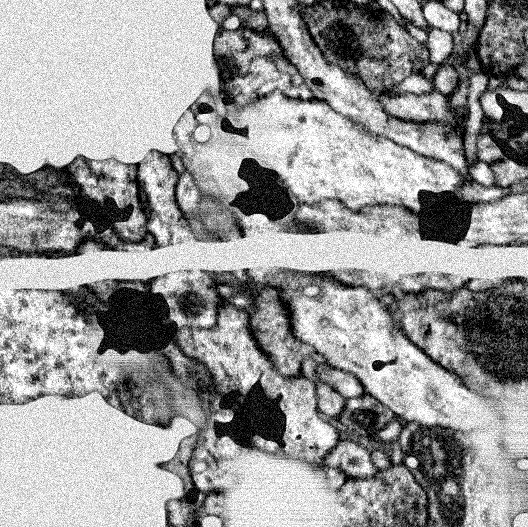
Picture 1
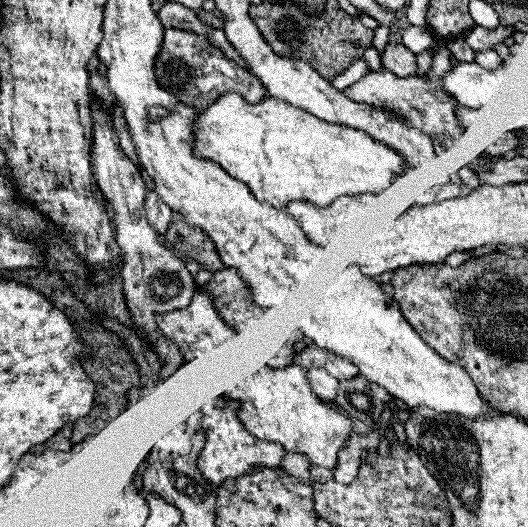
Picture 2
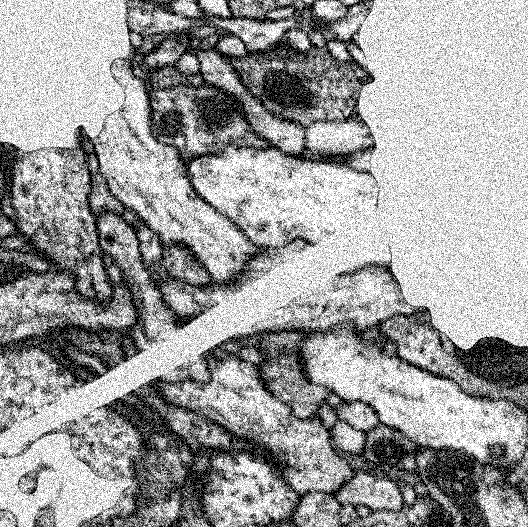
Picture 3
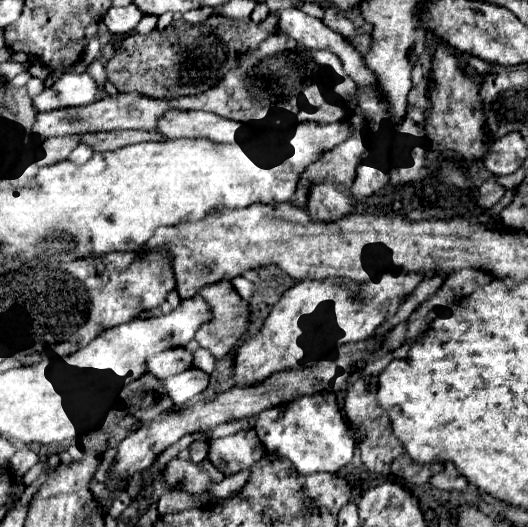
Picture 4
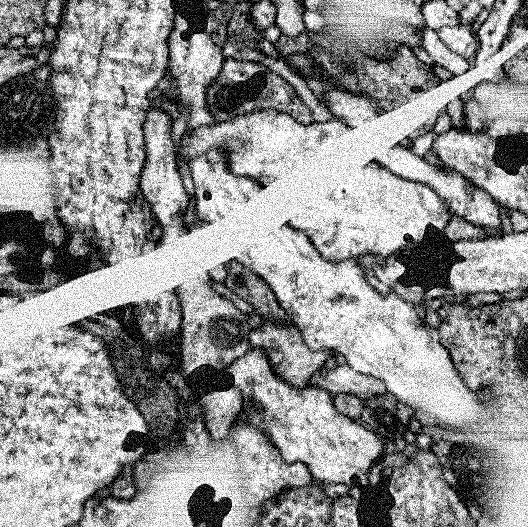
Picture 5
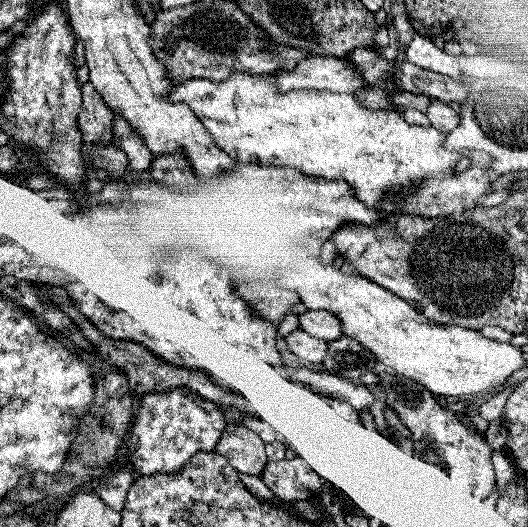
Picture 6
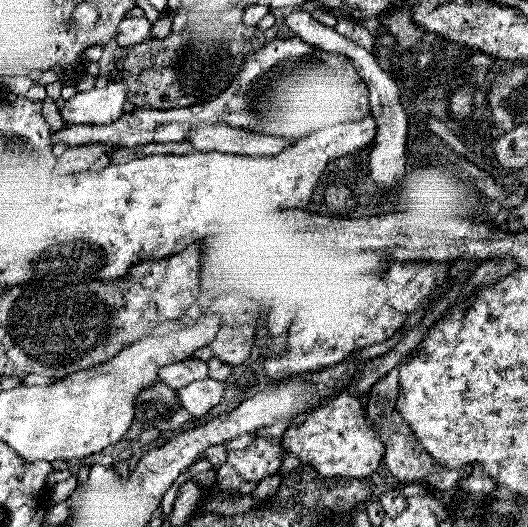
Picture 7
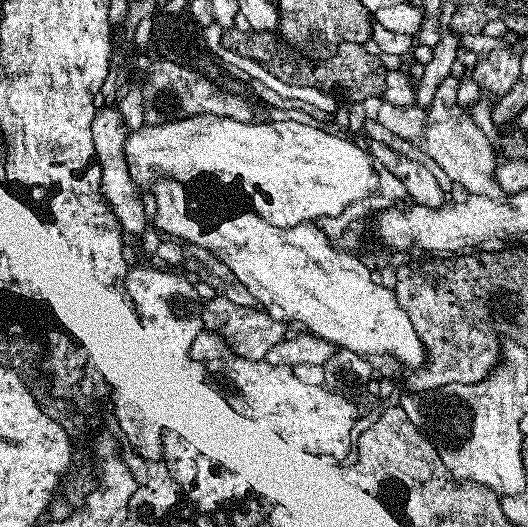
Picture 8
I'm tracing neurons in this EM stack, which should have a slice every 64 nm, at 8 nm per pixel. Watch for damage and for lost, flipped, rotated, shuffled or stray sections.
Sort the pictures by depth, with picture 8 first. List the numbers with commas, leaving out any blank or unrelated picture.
8, 5, 2, 1, 3, 6, 4, 7

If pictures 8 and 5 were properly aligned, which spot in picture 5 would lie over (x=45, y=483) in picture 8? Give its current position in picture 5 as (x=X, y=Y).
(x=113, y=454)

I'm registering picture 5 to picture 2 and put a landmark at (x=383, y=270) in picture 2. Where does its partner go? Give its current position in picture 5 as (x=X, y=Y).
(x=426, y=303)

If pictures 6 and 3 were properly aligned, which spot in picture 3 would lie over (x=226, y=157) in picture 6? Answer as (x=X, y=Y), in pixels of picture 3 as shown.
(x=233, y=235)

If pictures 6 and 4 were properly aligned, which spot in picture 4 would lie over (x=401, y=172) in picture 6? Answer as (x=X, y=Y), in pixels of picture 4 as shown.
(x=96, y=213)

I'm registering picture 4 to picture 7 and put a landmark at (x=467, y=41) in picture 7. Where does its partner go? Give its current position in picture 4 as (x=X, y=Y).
(x=456, y=42)

